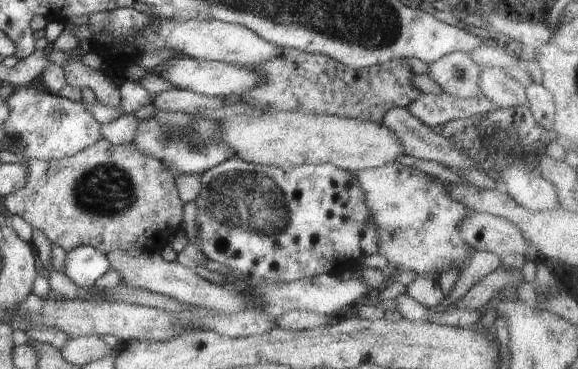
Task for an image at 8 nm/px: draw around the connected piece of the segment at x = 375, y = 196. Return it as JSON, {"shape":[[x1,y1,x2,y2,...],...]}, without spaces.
{"shape":[[389,162,374,169,358,170,354,176,364,191,363,203,368,212,371,212,371,219,376,229,377,251,375,253,386,260,388,268,394,269,396,272,406,269,416,273,419,278,432,275,438,277,453,267,460,271,460,265,464,265,465,261,469,259,465,258,465,254,471,248,460,238,459,226,474,211,451,198,445,181,441,182,432,175,424,174,418,169,406,167,397,162]]}

